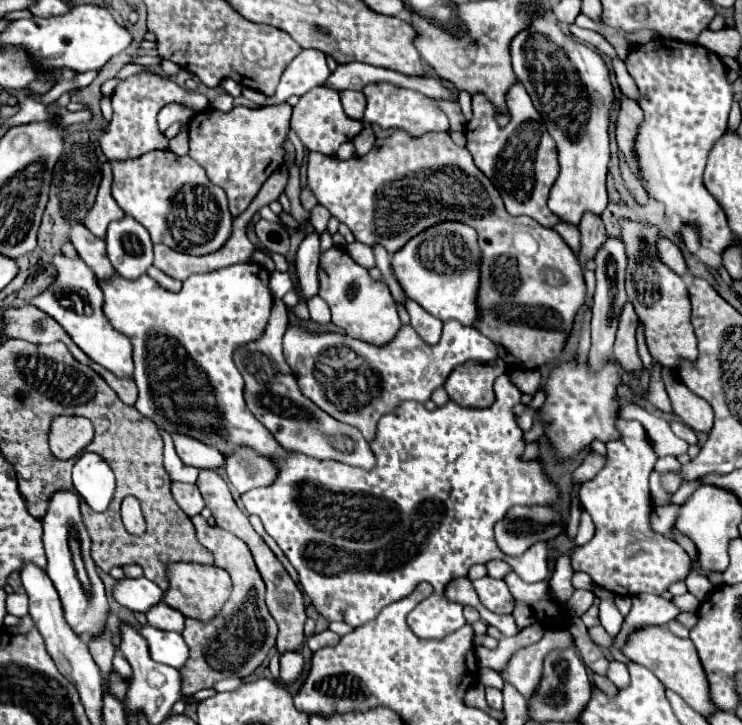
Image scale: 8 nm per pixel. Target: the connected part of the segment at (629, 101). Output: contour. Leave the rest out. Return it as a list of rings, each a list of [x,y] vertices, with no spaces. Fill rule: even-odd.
[[[624,93],[620,95],[620,111],[618,111],[618,119],[616,119],[616,141],[618,141],[618,147],[620,151],[624,153],[628,165],[634,169],[636,165],[636,159],[634,159],[634,153],[632,153],[632,143],[634,143],[634,135],[636,135],[636,129],[642,121],[642,109],[640,105],[632,99],[632,97],[626,97]]]

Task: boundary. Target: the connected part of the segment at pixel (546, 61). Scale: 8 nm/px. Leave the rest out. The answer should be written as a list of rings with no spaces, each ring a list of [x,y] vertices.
[[[542,17],[510,41],[512,65],[518,81],[528,91],[536,111],[546,121],[548,133],[556,141],[560,175],[550,191],[548,209],[564,223],[580,225],[584,213],[602,215],[608,205],[608,111],[614,101],[610,73],[600,55],[564,35],[556,21]]]

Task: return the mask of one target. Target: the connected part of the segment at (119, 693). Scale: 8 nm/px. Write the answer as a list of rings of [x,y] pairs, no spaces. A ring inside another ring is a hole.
[[[116,673],[110,675],[110,679],[108,679],[108,689],[110,689],[110,693],[112,693],[114,697],[118,697],[120,701],[122,701],[124,695],[126,695],[126,687],[128,687],[128,681],[126,681],[126,679],[120,679]]]

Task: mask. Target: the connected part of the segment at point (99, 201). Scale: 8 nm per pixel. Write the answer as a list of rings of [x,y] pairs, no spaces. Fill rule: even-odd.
[[[110,163],[102,165],[102,181],[100,181],[100,189],[96,195],[96,201],[92,205],[92,209],[86,213],[88,217],[84,219],[84,225],[98,237],[104,239],[106,237],[106,229],[108,223],[118,221],[124,217],[124,211],[118,207],[118,203],[114,201],[112,193],[110,193],[110,185],[112,185],[112,171],[110,171]]]

